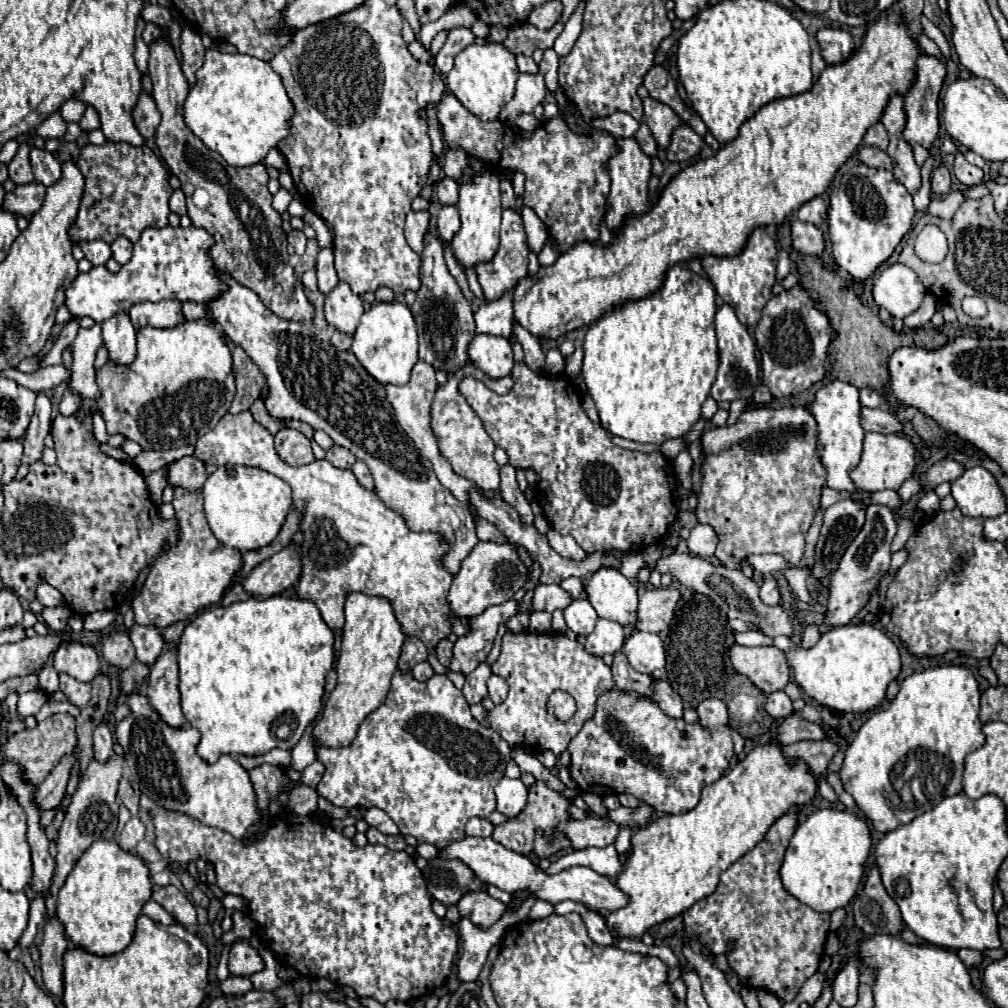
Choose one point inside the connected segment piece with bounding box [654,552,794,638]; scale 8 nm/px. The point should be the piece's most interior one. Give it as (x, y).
(737, 595)

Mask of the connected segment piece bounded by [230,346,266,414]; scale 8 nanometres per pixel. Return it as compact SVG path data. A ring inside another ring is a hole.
M236 346L232 356L234 356L234 374L236 374L238 392L234 396L230 412L238 414L242 410L248 410L254 404L254 400L262 394L262 388L266 382L264 382L262 372L258 370L258 366L246 356L246 352L242 348Z

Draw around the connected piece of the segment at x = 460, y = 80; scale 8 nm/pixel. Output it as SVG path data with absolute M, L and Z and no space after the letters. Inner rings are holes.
M470 44L456 56L454 68L446 76L446 86L474 116L482 120L496 120L502 106L506 106L514 96L518 74L516 56L502 44Z

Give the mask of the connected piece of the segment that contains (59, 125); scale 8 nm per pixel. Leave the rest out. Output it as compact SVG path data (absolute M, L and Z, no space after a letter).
M56 112L52 114L50 118L46 118L38 128L36 128L36 134L50 140L50 138L62 138L66 132L66 122L62 120L62 116Z

